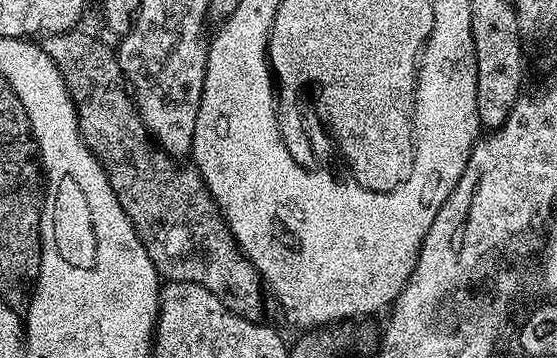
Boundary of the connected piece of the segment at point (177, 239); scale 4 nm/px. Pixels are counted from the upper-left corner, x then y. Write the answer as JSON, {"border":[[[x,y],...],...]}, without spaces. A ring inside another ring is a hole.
{"border":[[[81,29],[64,30],[60,34],[46,34],[40,45],[43,52],[56,64],[62,73],[66,90],[78,117],[78,131],[84,144],[94,153],[102,170],[116,192],[116,200],[124,208],[128,220],[134,226],[138,238],[144,244],[152,264],[166,282],[195,282],[215,294],[236,316],[249,322],[262,322],[262,294],[264,283],[258,269],[242,255],[237,242],[222,216],[222,209],[210,195],[210,189],[193,165],[179,164],[165,150],[159,148],[146,132],[146,125],[134,107],[133,97],[122,76],[118,56],[113,45],[105,46],[90,34],[81,34]]]}

